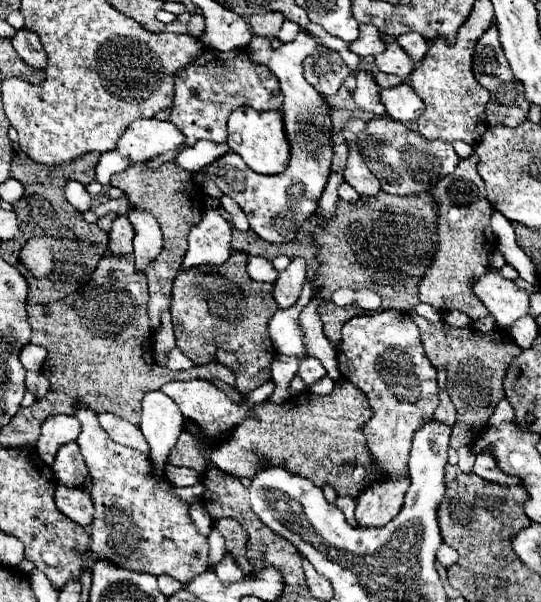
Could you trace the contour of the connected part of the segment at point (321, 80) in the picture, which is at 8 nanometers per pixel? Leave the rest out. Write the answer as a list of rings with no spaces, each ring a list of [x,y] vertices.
[[[318,46],[316,54],[310,54],[304,64],[306,80],[324,96],[332,96],[340,90],[344,80],[354,74],[354,70],[342,60],[336,50]]]

